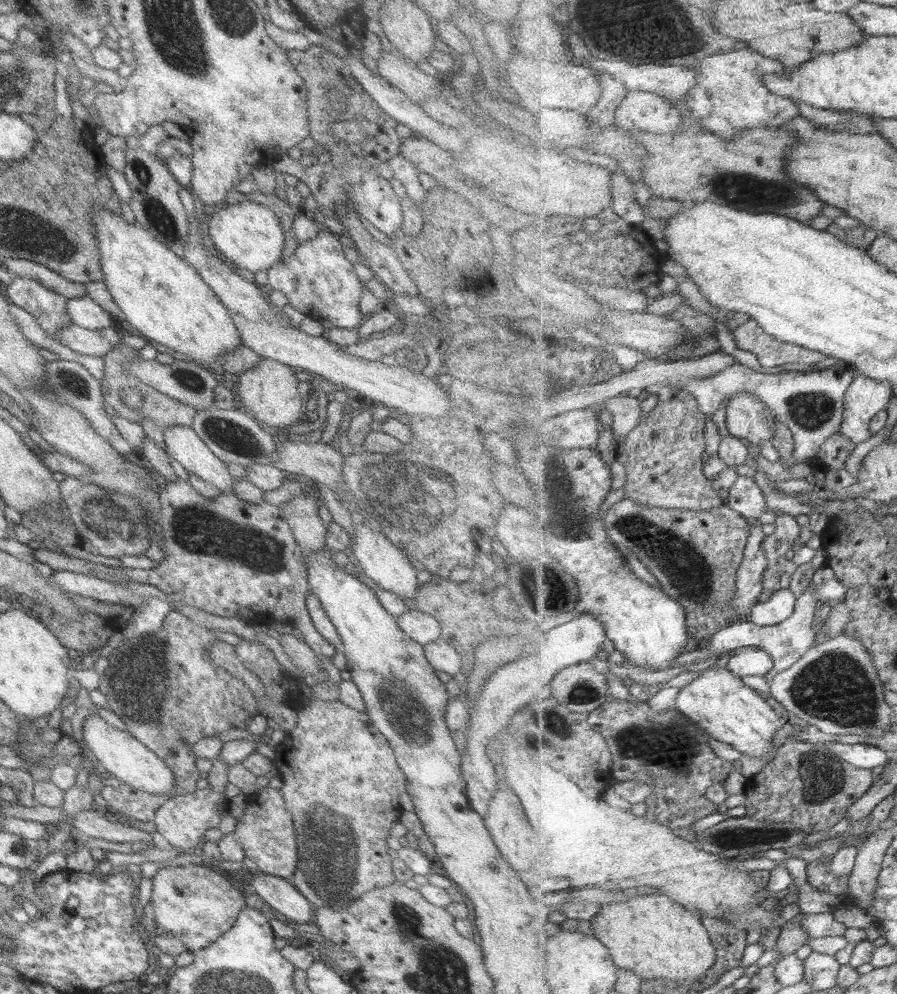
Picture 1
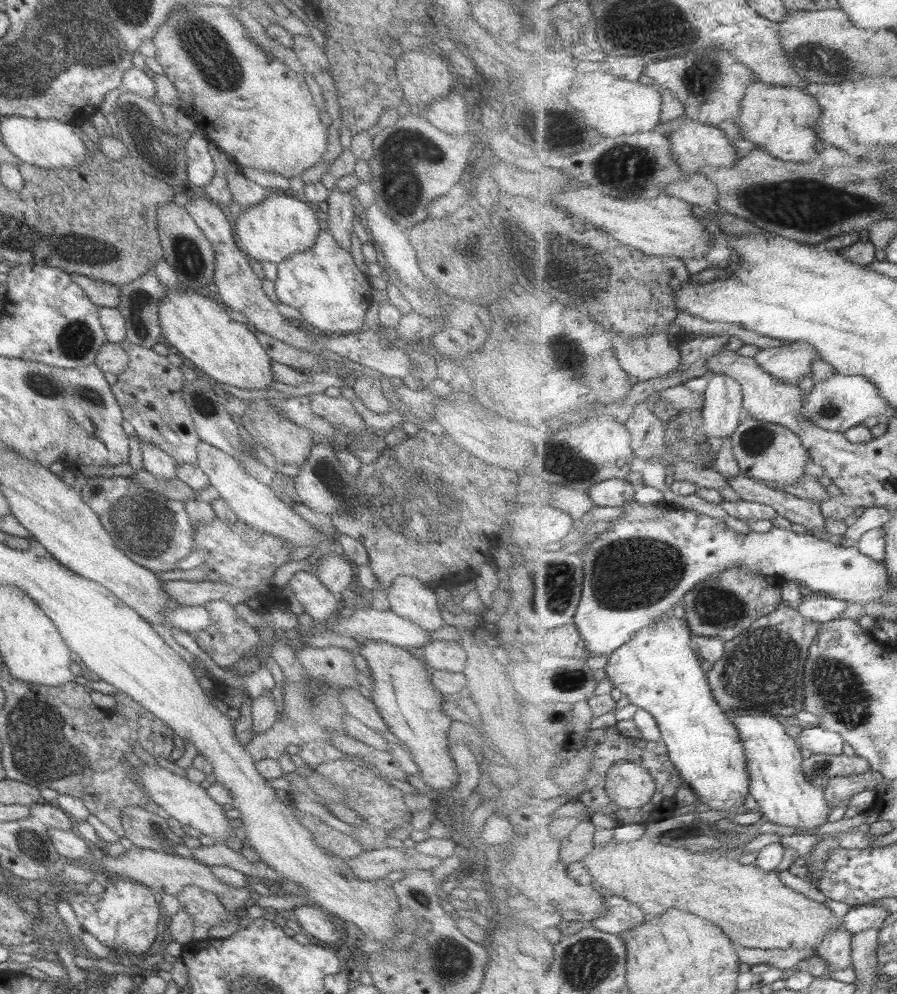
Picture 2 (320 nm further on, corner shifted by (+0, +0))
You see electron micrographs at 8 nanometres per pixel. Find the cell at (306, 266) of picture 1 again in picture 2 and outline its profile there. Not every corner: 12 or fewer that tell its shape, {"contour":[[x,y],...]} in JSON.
{"contour":[[328,232],[276,264],[304,332],[365,327],[370,279]]}

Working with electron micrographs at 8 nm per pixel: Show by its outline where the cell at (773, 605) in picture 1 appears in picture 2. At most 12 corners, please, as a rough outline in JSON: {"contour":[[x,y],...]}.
{"contour":[[805,591],[799,610],[805,618],[832,623],[849,608],[846,600]]}

